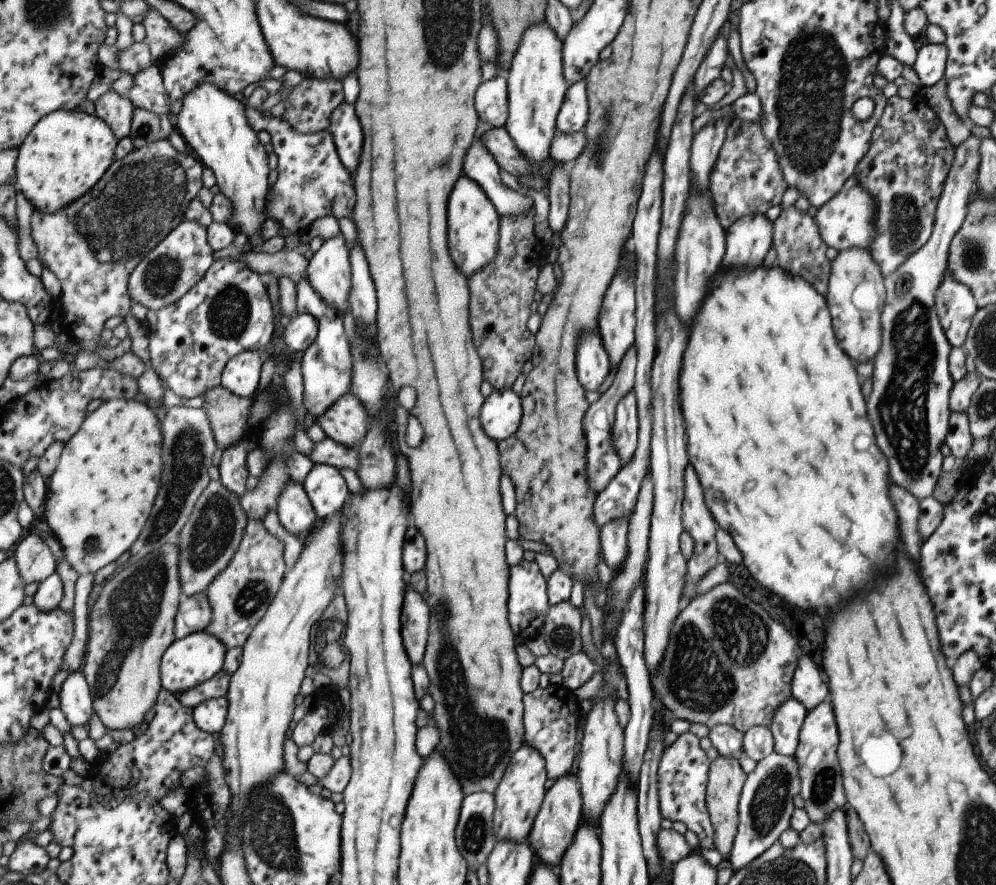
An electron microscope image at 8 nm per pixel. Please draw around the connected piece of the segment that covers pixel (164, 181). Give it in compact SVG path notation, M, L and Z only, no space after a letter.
M159 139L155 142L149 143L144 147L135 149L133 148L126 156L120 160L115 160L109 165L109 168L105 171L105 174L86 192L83 193L78 199L75 199L72 203L69 203L66 207L55 211L54 213L44 213L41 211L35 211L33 209L30 216L30 235L38 250L38 255L43 260L43 264L56 276L60 284L60 294L57 296L59 302L61 302L63 315L59 320L61 332L67 333L67 335L73 340L83 346L83 350L78 354L74 354L71 366L77 370L84 371L88 368L96 365L97 359L99 359L93 350L97 347L97 338L99 333L103 329L103 322L111 316L124 317L129 313L133 302L129 296L127 290L127 281L129 273L135 268L135 265L141 260L144 254L147 254L162 238L165 238L173 228L175 228L183 219L184 212L186 211L189 201L196 196L197 191L201 186L201 172L204 167L198 161L198 159L190 152L181 153L165 139Z

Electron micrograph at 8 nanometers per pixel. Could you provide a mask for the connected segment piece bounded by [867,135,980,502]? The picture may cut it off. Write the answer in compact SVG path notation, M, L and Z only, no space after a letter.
M969 135L957 147L954 147L954 159L948 170L927 242L908 256L887 278L883 278L885 300L880 312L881 342L879 352L873 358L873 386L867 400L867 416L871 420L877 448L887 458L889 478L893 484L907 490L918 502L931 497L935 483L941 474L939 447L944 443L950 410L948 396L953 379L948 371L950 344L945 338L934 307L936 288L941 284L947 269L947 255L950 240L962 225L966 213L969 192L975 189L977 167L980 163L980 138Z

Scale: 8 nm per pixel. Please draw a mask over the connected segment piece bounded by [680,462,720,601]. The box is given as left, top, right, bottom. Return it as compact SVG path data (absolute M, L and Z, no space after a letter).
M687 463L683 469L683 498L681 507L681 524L683 530L689 533L693 541L692 555L686 560L686 575L684 576L684 585L682 588L683 600L691 600L697 596L694 594L695 583L718 562L719 554L718 548L714 539L714 532L718 524L713 520L711 513L707 510L704 503L702 488L700 487L697 475L691 463Z

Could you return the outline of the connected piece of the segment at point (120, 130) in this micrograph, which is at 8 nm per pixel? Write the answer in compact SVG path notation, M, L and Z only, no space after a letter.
M108 90L93 104L95 116L107 124L117 142L128 136L134 106L127 97Z

